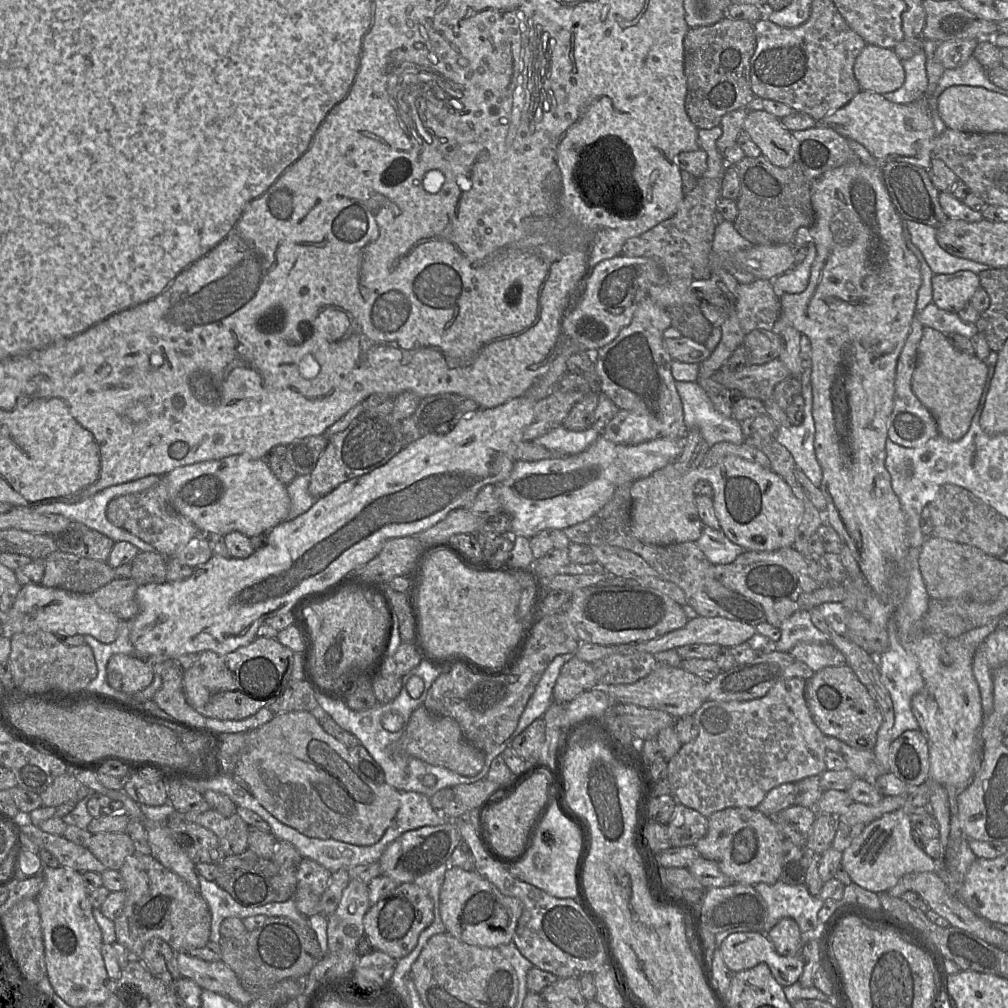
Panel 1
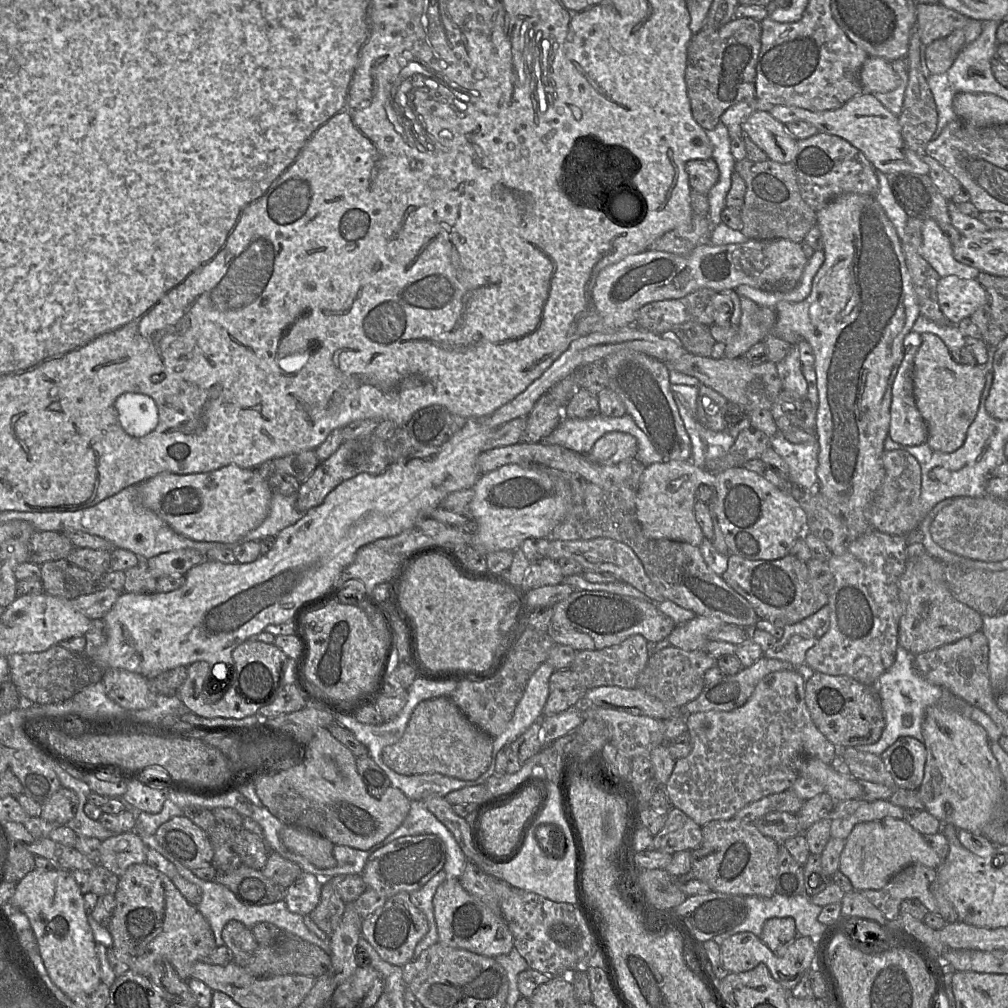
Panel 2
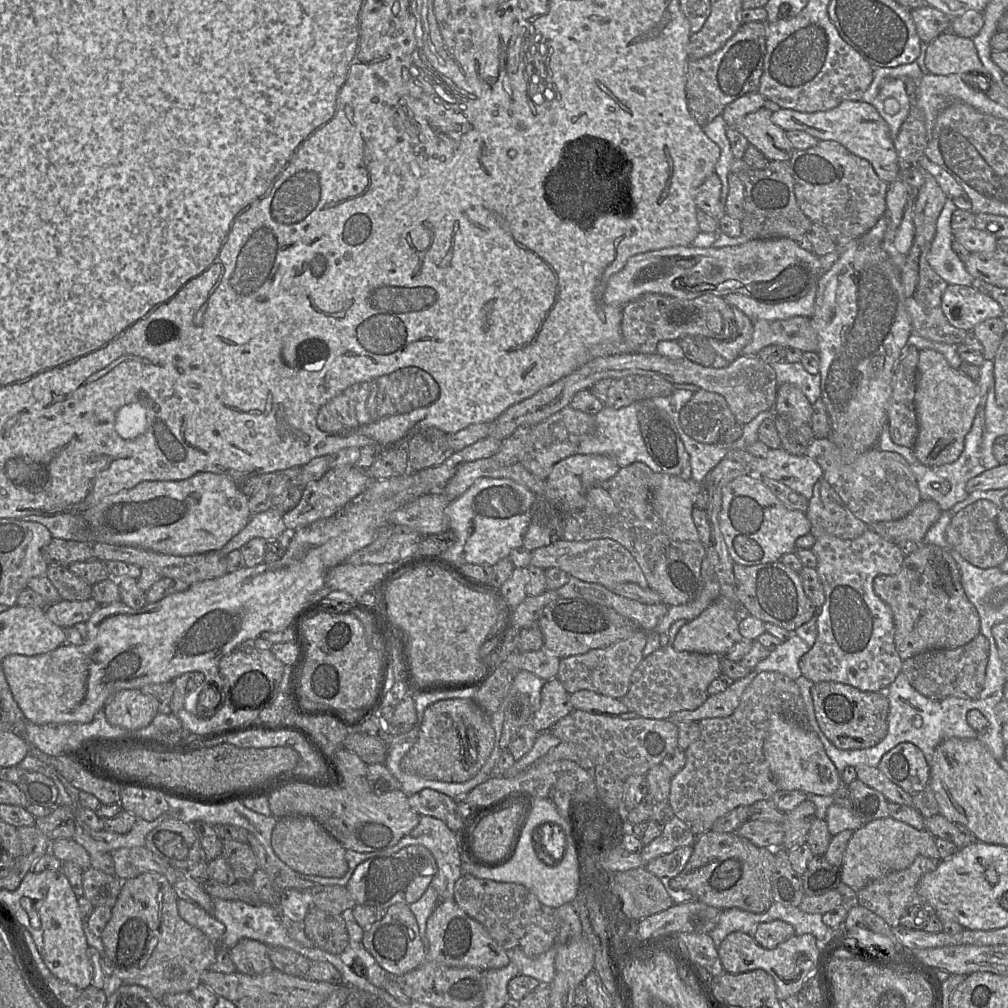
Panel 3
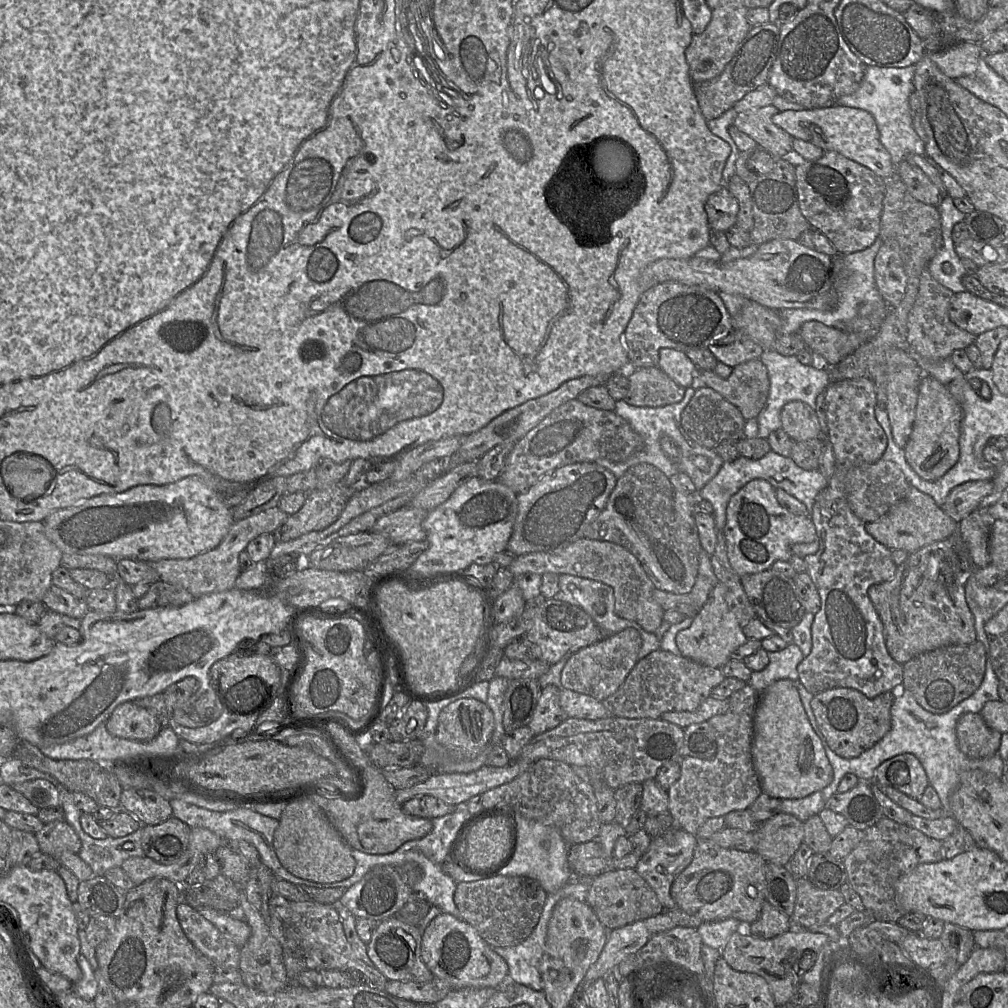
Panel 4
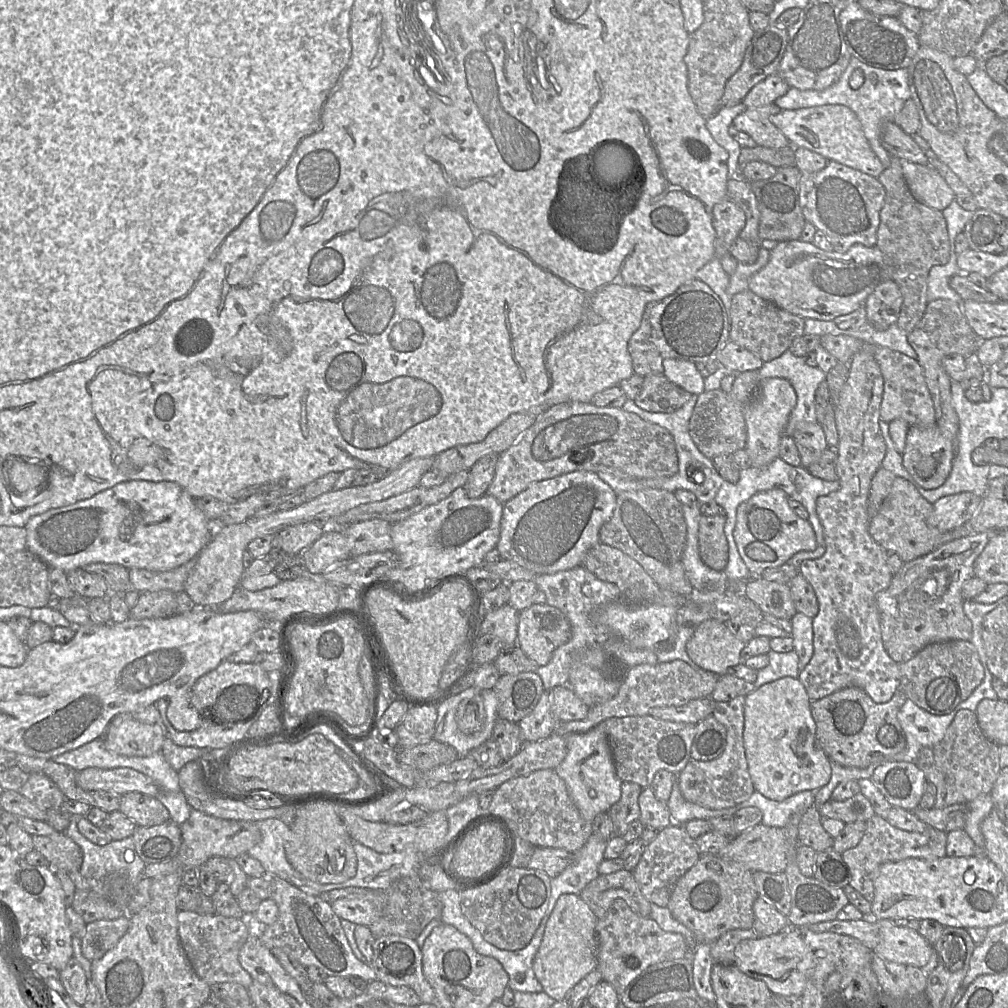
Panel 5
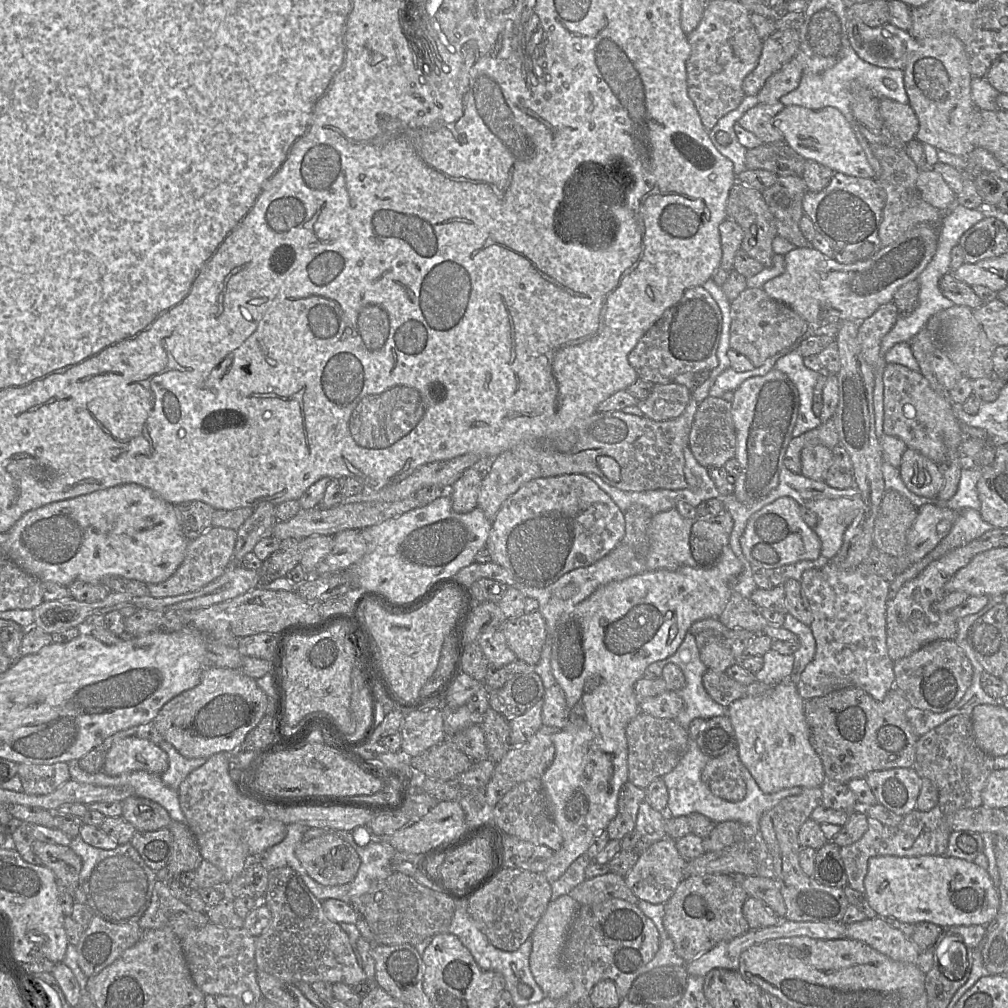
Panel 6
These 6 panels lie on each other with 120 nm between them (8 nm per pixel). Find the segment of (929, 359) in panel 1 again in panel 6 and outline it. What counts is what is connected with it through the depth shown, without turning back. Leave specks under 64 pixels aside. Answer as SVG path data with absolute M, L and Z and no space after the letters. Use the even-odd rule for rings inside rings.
M911 448L905 450L899 472L907 488L921 497L937 498L944 485L942 466Z

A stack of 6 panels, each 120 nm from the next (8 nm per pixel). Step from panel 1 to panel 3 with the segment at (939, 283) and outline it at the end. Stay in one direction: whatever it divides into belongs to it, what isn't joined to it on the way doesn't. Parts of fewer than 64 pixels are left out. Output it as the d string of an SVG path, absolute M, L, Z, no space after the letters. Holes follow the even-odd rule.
M948 284L941 299L942 311L948 322L971 331L988 318L1001 318L1000 304L970 285Z

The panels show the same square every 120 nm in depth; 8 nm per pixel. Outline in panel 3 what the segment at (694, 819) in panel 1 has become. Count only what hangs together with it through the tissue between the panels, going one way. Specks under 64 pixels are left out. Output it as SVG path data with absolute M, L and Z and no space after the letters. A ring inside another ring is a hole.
M674 815L663 826L661 834L642 848L640 855L646 865L651 860L670 854L680 847L693 846L696 838L687 825Z

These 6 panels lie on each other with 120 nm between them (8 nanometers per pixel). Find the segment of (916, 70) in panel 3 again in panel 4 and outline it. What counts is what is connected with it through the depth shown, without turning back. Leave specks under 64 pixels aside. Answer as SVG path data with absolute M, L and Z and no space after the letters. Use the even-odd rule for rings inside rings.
M915 65L904 68L867 66L864 77L856 91L838 98L836 105L859 108L871 113L877 123L880 140L897 166L910 154L927 156L925 143L913 128L909 96L914 91Z

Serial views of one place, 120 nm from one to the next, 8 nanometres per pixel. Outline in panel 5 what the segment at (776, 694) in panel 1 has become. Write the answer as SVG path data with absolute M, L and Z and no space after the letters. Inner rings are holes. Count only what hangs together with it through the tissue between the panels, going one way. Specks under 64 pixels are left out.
M738 696L727 702L715 703L712 716L726 728L726 747L717 759L711 761L690 759L678 774L679 788L687 801L708 809L720 810L748 800L755 791L748 771L743 740L745 697Z

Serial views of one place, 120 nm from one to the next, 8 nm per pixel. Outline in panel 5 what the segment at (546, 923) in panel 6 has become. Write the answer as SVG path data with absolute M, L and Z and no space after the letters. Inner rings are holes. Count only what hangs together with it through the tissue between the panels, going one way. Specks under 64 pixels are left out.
M562 894L548 919L539 949L533 960L533 971L543 991L561 1001L581 979L597 966L598 918L576 894Z

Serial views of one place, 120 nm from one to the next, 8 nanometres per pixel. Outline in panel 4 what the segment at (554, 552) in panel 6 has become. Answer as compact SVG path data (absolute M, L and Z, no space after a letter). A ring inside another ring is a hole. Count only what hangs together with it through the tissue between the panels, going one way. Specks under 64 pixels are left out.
M596 462L568 464L546 474L526 492L518 494L516 518L507 549L516 556L553 552L583 538L586 527L605 508L616 482L616 476Z

